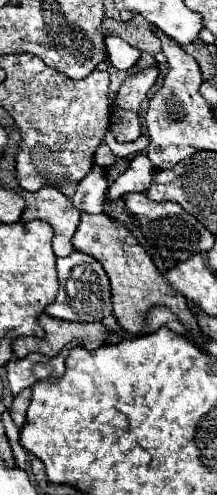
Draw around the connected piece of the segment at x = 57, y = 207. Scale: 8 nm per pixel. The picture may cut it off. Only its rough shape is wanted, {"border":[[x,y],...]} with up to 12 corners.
{"border":[[57,188],[21,192],[23,220],[55,230],[55,256],[73,252],[81,212]]}

